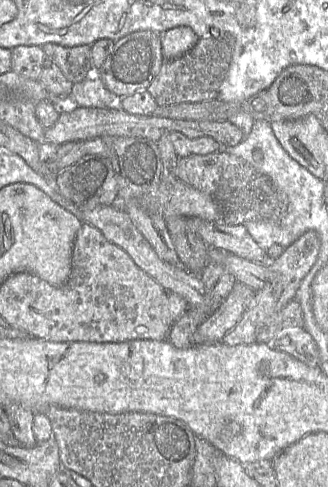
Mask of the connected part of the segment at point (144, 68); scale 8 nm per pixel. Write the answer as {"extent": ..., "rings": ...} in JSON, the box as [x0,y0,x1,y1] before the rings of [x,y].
{"extent":[99,30,164,99],"rings":[[[140,30],[117,40],[99,70],[100,78],[106,88],[121,99],[146,90],[164,63],[161,37],[162,33]]]}

